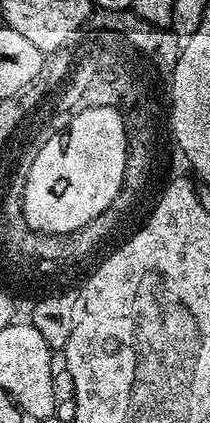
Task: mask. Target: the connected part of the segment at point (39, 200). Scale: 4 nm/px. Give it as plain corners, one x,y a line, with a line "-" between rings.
84,111
72,123
72,131
64,139
52,139
36,158
28,179
28,220
33,231
45,235
69,235
89,226
102,214
124,187
124,174
128,163
128,131
120,131
120,119
112,111

